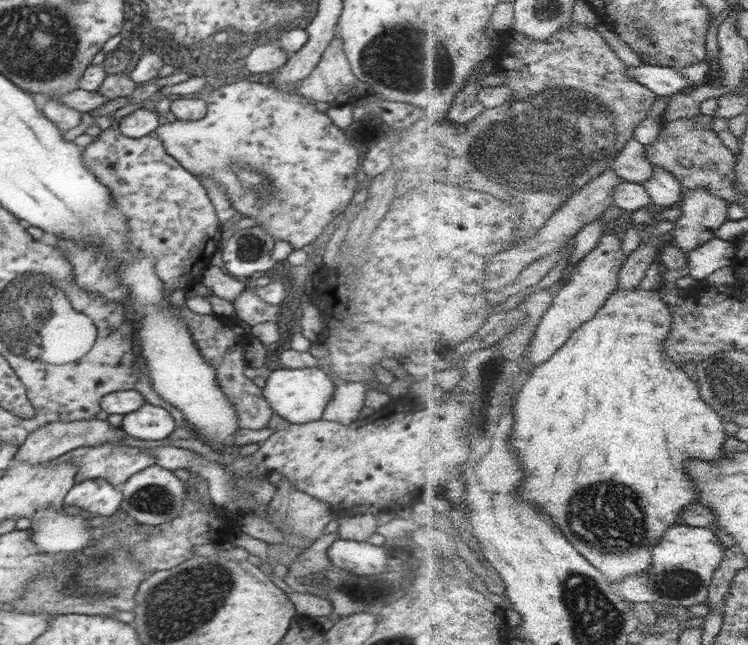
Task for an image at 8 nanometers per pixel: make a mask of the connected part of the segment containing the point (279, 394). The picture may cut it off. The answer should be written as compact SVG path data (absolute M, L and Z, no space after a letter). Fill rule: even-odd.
M319 367L302 370L282 368L282 370L271 371L265 384L262 388L265 399L272 410L284 418L287 424L304 424L320 420L335 391L334 381Z

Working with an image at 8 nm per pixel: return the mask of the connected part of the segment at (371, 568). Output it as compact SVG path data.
M337 538L327 549L332 566L356 576L380 576L388 568L387 546Z

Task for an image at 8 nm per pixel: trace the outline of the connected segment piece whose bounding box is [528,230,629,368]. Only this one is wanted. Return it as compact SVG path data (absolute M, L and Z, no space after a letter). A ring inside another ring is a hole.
M608 230L598 248L569 271L570 281L560 289L554 306L546 313L530 346L528 364L531 368L542 366L552 360L552 357L572 338L576 330L594 318L607 304L608 299L619 290L621 270L628 257L623 249L623 239Z

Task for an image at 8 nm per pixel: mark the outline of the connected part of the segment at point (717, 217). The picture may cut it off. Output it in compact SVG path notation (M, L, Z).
M700 187L696 190L687 188L686 195L681 203L683 214L675 222L676 226L670 234L671 241L680 245L680 248L688 254L692 250L700 248L704 242L710 242L710 240L716 238L716 232L729 221L730 204L729 200L715 195L708 187Z

